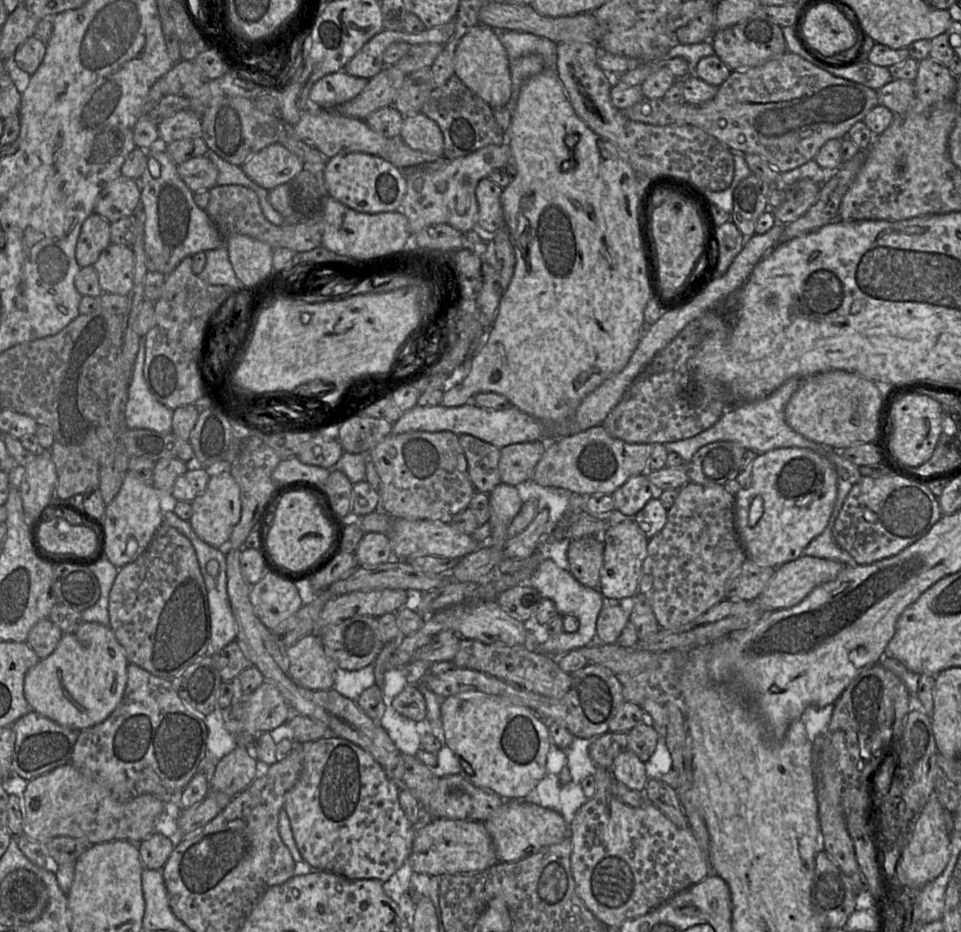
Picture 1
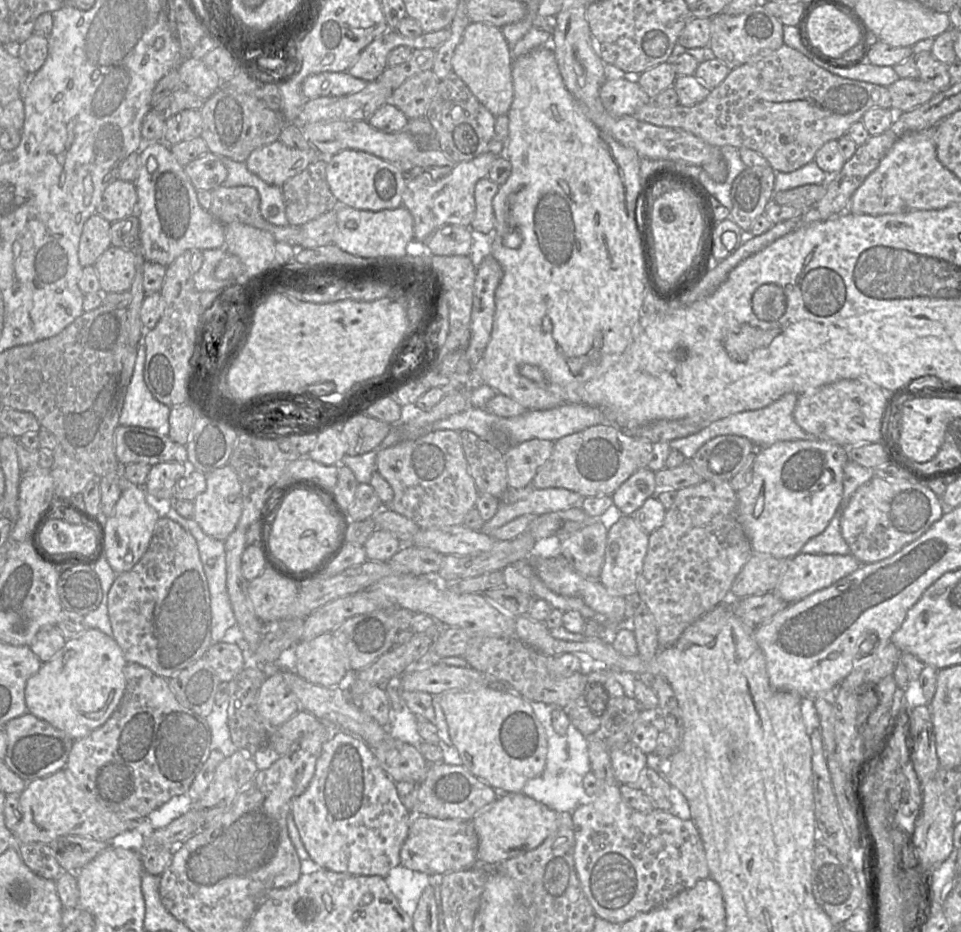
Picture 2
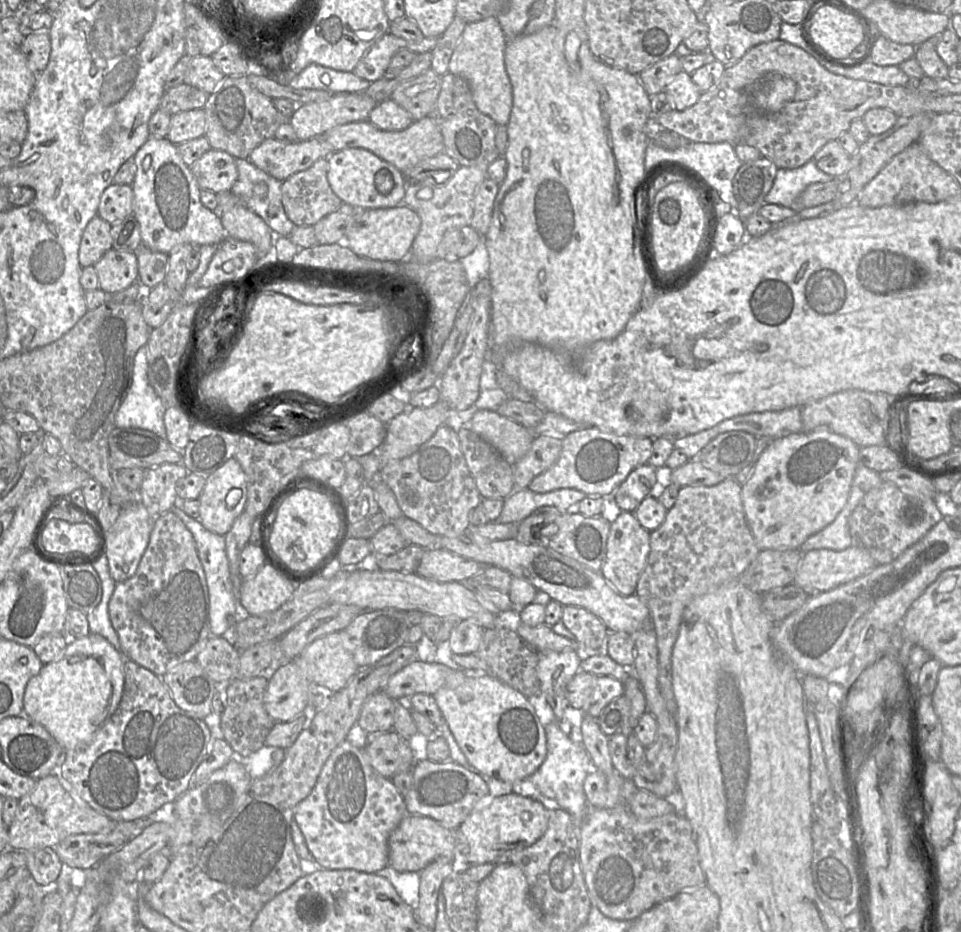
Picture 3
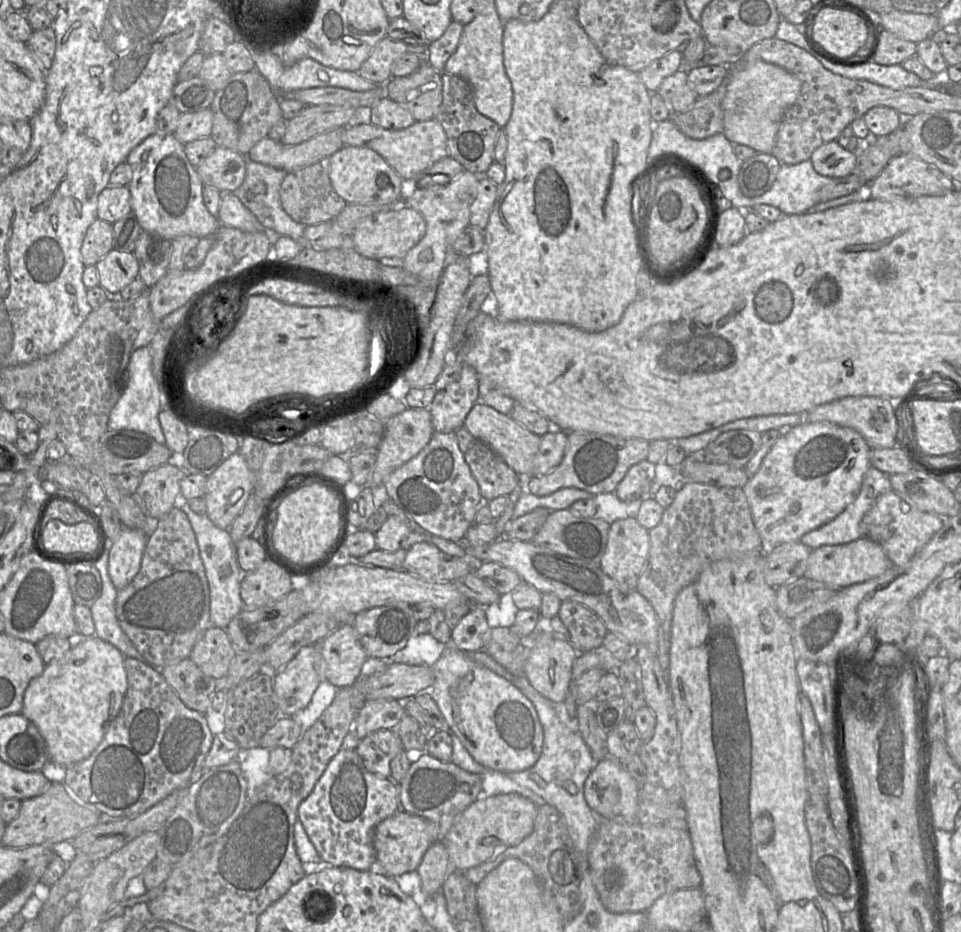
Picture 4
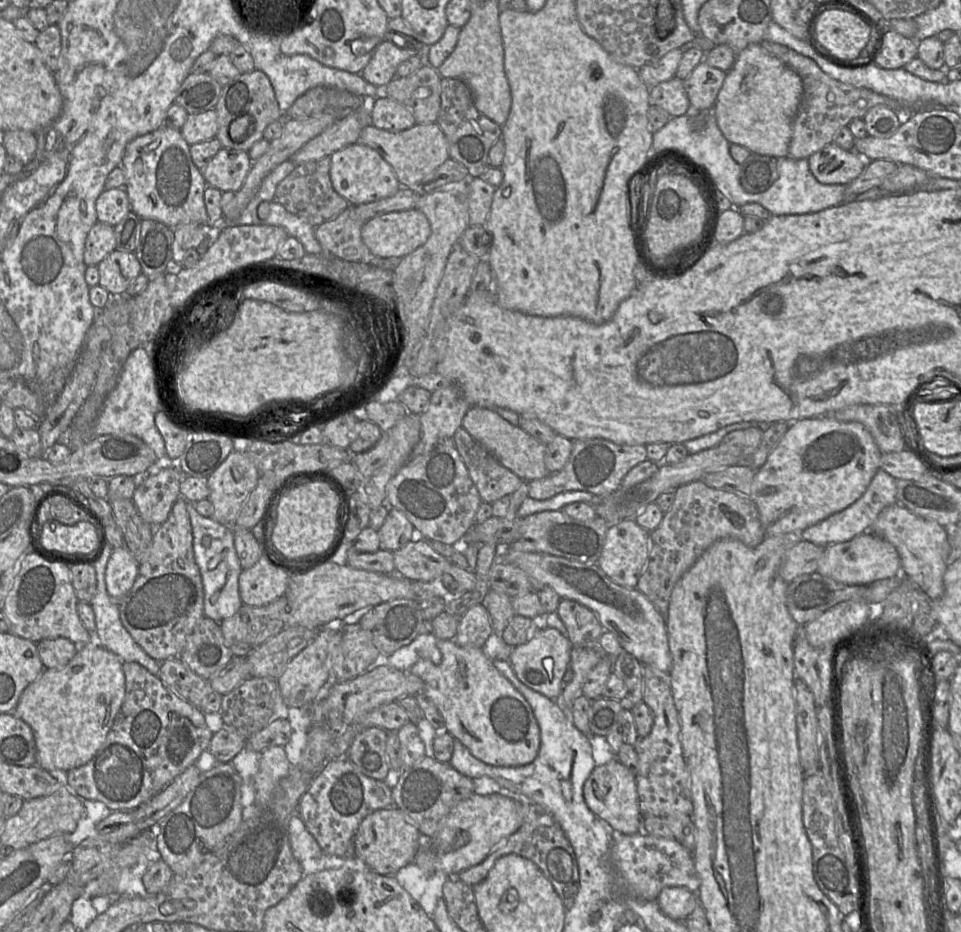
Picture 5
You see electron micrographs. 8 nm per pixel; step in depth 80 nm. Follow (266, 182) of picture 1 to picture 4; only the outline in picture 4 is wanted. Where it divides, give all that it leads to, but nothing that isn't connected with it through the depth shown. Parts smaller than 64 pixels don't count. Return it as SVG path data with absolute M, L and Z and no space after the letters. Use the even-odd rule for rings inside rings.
M334 128L292 146L265 137L251 148L247 157L286 172L297 171L341 149L344 146L342 132L343 128Z

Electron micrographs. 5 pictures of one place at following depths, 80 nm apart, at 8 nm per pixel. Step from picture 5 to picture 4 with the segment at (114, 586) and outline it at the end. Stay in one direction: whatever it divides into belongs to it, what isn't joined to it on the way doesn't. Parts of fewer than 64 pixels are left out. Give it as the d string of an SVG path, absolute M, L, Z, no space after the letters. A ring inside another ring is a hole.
M124 527L117 540L110 540L108 573L117 588L128 586L141 567L148 542L148 530Z

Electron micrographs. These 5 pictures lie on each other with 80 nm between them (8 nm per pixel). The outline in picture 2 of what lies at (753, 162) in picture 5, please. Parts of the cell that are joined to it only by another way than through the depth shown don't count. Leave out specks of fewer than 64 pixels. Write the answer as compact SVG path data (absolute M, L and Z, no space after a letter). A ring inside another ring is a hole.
M771 166L747 167L733 181L730 218L745 233L772 203L775 175Z

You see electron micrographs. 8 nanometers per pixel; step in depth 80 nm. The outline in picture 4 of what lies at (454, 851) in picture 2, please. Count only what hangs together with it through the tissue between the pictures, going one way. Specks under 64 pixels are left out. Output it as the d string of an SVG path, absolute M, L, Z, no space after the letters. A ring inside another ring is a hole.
M399 809L379 823L375 829L373 845L378 869L391 878L417 870L427 849L438 841L437 835L438 829L434 823Z

